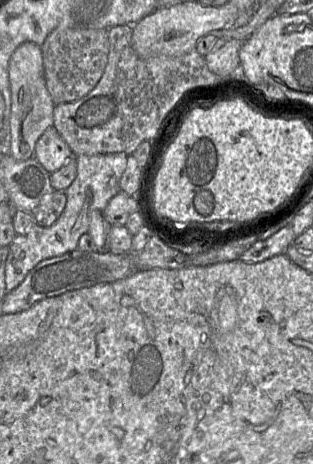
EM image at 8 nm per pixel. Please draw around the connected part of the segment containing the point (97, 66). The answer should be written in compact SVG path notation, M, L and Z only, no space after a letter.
M56 28L41 45L44 77L54 104L74 102L100 80L108 59L108 29Z

